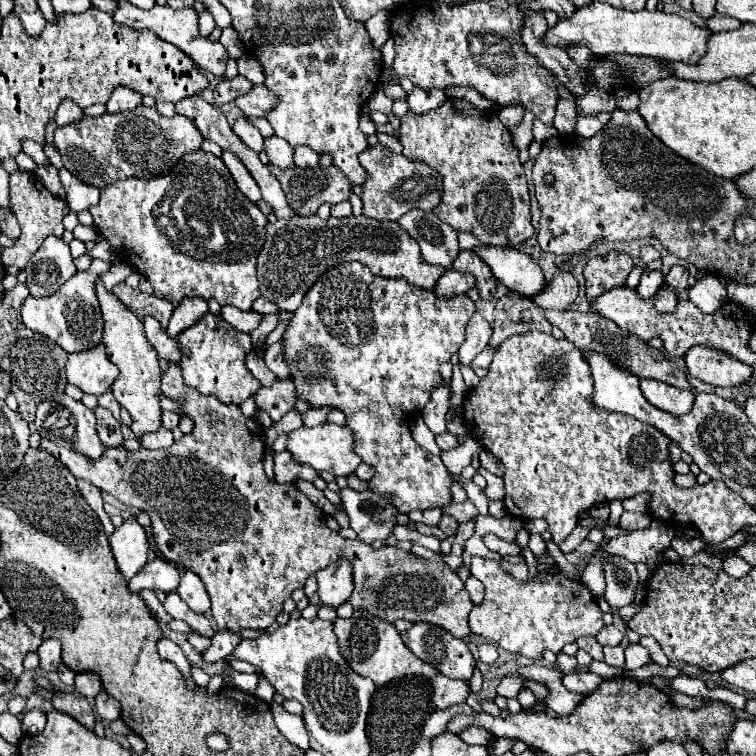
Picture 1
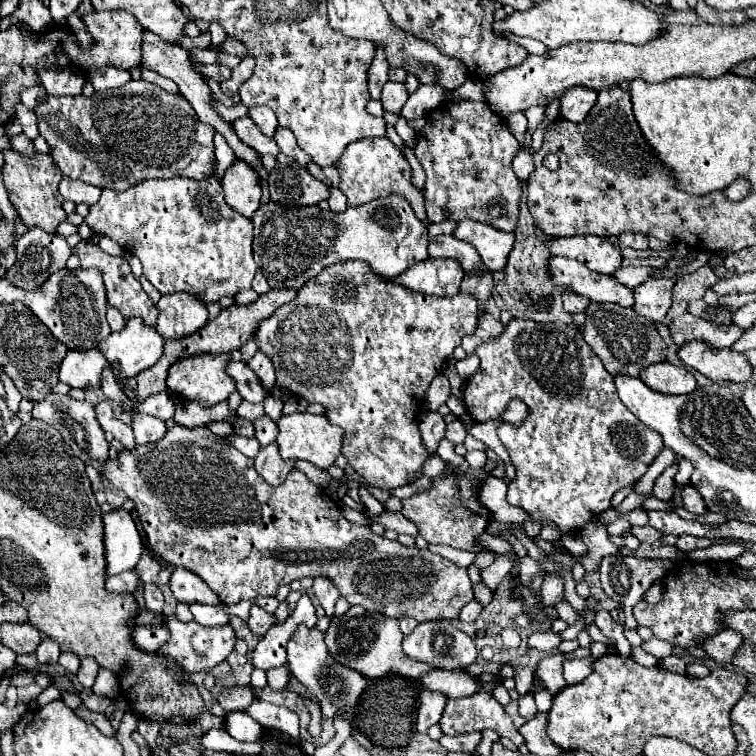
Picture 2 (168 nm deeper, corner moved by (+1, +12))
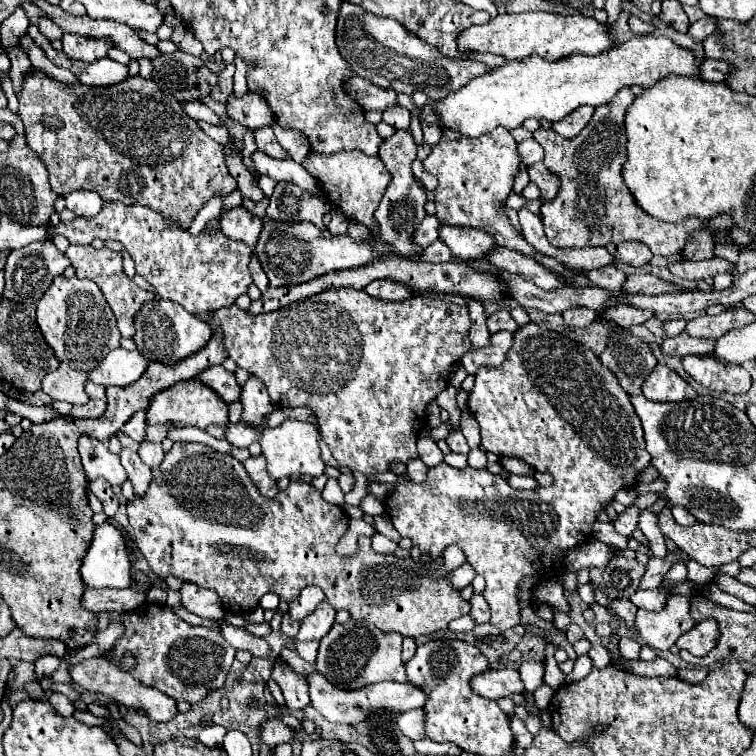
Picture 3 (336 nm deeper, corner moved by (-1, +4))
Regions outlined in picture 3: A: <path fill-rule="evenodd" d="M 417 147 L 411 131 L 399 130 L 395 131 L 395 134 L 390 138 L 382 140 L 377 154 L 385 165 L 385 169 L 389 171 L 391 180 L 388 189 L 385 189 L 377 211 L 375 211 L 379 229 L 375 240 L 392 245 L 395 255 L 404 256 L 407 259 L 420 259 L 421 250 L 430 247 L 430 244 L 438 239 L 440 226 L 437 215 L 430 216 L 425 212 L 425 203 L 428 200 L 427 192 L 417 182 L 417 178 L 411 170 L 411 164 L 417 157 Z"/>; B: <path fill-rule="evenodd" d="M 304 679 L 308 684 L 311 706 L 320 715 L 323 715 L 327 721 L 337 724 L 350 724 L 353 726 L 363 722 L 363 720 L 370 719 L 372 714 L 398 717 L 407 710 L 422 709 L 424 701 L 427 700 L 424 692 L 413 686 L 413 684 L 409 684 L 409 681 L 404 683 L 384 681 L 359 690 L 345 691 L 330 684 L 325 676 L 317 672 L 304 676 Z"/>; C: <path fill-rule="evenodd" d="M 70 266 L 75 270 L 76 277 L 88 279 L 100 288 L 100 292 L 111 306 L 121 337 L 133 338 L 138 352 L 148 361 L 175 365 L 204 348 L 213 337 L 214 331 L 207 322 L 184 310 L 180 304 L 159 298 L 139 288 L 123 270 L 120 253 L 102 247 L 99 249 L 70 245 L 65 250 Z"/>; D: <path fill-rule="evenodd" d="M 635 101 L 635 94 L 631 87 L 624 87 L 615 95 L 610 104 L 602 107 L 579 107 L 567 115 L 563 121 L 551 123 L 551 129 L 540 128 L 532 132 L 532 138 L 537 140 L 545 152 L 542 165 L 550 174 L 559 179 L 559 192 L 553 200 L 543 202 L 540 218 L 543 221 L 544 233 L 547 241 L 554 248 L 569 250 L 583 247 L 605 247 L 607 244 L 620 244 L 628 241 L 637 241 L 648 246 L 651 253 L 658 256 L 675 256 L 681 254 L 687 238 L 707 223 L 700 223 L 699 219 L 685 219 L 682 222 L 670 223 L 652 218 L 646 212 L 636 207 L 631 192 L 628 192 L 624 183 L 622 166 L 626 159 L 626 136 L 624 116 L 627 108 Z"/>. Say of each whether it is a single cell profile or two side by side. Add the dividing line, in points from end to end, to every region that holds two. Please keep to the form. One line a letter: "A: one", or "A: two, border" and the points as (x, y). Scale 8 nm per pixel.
A: two, border (426, 215), (410, 233), (411, 242), (421, 249)
B: one
C: two, border (154, 296), (145, 300), (131, 317), (131, 322), (134, 326), (132, 337)
D: two, border (594, 107), (588, 122), (572, 138), (563, 138), (549, 129)

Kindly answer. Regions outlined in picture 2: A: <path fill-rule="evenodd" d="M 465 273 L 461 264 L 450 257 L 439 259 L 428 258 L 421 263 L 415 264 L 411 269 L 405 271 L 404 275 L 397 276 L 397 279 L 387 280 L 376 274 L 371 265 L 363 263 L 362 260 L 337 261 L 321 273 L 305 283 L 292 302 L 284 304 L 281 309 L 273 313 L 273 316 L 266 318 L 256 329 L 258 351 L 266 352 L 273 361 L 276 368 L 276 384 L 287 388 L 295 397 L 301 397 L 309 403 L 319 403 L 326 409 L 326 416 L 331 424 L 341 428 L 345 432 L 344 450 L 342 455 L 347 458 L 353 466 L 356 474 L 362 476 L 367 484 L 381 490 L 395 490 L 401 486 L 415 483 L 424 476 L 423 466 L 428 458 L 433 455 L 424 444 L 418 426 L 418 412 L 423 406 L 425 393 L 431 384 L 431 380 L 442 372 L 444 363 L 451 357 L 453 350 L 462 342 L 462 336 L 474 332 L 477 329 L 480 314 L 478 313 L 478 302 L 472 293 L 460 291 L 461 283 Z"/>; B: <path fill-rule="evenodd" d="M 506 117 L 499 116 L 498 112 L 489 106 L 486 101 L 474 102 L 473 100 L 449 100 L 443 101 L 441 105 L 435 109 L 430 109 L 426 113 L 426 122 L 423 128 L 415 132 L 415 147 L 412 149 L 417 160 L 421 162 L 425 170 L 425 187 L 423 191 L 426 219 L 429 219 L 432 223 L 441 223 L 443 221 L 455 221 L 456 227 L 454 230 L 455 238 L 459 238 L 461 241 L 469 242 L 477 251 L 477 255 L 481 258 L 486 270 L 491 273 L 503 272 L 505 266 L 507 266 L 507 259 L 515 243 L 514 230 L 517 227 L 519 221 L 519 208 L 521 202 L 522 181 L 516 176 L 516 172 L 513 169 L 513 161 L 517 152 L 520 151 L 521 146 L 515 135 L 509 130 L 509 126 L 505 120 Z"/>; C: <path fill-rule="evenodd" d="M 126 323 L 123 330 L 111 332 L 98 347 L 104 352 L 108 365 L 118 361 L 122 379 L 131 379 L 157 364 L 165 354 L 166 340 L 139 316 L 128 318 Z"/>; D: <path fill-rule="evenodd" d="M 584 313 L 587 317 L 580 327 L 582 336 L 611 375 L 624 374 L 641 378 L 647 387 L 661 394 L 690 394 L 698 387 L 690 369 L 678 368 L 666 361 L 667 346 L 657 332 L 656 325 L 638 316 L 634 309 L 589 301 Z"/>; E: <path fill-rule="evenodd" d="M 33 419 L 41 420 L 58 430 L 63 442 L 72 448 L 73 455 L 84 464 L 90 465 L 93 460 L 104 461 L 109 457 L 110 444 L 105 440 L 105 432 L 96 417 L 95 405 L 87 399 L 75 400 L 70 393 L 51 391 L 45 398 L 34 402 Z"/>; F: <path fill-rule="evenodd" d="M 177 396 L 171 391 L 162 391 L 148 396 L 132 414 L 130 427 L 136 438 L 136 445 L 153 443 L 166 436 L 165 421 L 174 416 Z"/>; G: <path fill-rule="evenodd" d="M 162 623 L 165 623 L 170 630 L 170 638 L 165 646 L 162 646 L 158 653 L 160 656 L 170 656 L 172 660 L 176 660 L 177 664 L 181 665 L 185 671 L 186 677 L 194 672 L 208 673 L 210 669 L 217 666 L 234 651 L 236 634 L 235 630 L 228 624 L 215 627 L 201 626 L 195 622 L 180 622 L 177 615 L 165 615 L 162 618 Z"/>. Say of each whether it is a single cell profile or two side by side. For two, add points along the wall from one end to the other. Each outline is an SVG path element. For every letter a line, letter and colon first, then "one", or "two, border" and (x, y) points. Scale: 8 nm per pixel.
A: two, border (392, 281), (403, 283), (416, 291), (432, 295), (451, 296), (460, 291)
B: two, border (456, 223), (461, 219), (468, 218), (497, 227), (502, 231), (513, 232)
C: one
D: two, border (665, 361), (651, 363), (644, 367), (638, 374), (638, 377)
E: one
F: two, border (134, 411), (155, 415), (164, 421)
G: one

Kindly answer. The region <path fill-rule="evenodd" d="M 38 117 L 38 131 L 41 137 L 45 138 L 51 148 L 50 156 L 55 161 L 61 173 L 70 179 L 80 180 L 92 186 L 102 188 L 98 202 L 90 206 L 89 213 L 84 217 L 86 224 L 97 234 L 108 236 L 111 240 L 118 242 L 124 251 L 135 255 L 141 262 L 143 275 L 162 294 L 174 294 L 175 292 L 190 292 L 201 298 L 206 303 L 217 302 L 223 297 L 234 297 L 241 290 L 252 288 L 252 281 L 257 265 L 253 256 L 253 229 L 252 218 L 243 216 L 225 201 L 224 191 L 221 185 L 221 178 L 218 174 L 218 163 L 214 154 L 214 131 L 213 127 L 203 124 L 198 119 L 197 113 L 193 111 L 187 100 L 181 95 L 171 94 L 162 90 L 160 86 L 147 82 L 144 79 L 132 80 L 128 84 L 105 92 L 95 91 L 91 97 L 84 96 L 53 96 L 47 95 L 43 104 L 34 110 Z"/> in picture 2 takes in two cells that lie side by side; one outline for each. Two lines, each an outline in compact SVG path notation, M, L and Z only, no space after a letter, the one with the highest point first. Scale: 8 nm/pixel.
M131 79L128 84L105 92L95 91L91 97L84 94L76 97L47 95L46 101L34 112L39 119L39 135L50 144L50 156L61 173L102 189L124 191L138 182L175 176L204 180L211 173L213 163L216 163L214 128L203 124L181 95L166 92L144 79Z
M213 163L211 173L204 180L195 180L185 176L175 176L171 179L149 179L131 186L124 191L117 191L111 188L102 189L98 202L90 206L89 213L84 217L86 224L90 226L97 234L108 236L111 240L118 242L124 248L124 251L135 255L141 262L143 275L153 284L155 288L162 294L174 294L175 292L190 292L191 294L201 298L206 303L217 302L223 297L234 297L241 290L252 288L252 281L256 272L257 265L253 256L253 229L254 222L252 218L243 216L231 205L225 201L224 191L221 185L221 178L218 174L218 163Z

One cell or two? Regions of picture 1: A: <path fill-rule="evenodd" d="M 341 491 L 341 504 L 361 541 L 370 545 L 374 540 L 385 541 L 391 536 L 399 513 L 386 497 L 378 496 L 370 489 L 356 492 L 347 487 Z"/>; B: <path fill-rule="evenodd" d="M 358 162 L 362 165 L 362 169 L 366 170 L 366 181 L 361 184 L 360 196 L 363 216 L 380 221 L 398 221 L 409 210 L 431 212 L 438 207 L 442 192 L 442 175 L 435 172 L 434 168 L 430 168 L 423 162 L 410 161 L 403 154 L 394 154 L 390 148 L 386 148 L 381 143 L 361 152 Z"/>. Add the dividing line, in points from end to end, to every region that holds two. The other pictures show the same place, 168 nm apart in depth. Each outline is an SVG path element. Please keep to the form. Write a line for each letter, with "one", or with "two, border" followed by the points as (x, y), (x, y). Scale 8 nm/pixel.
A: one
B: one

